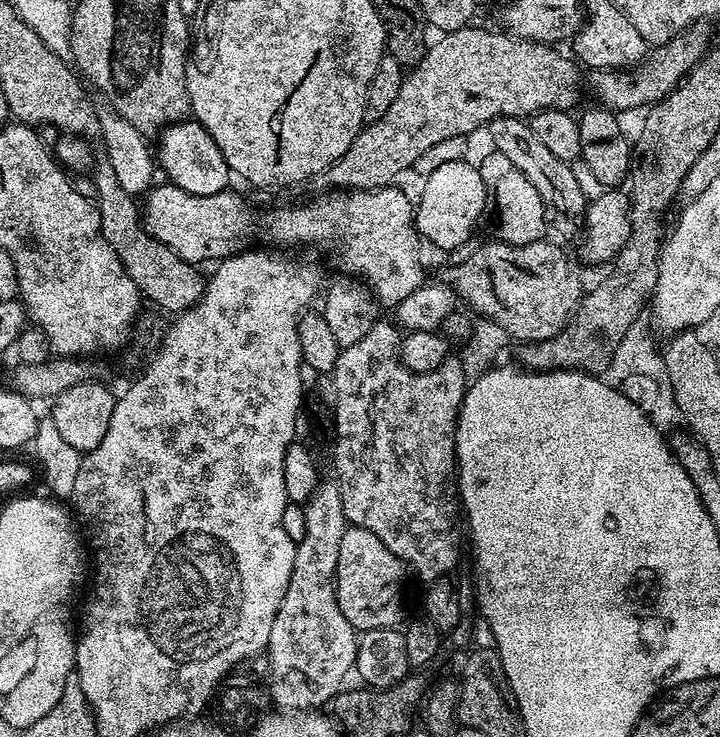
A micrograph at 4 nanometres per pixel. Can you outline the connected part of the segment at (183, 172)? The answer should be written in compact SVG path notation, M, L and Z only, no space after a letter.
M195 119L181 120L179 124L170 124L159 133L158 168L165 172L167 183L178 186L190 194L218 194L229 187L228 163L222 158L222 150L214 146L214 138Z

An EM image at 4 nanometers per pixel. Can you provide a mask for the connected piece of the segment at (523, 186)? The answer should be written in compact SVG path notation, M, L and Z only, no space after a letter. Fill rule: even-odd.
M492 150L484 161L479 161L478 167L484 184L490 189L490 216L492 212L492 224L496 227L497 241L506 244L529 244L541 239L545 235L544 218L545 206L538 190L530 186L526 174L506 158L506 154Z

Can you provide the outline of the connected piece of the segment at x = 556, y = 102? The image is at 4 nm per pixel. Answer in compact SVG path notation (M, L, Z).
M465 26L457 31L443 33L436 44L429 43L423 56L417 62L411 65L410 71L405 75L402 82L402 90L398 90L398 94L394 97L394 102L390 102L390 106L386 109L386 114L382 114L382 118L365 123L361 128L358 138L354 138L354 142L350 142L350 150L346 150L346 154L342 154L342 158L338 158L336 164L331 164L322 174L322 180L328 183L336 190L367 190L370 188L387 188L393 183L392 180L399 172L404 172L413 167L419 155L426 154L427 150L445 141L446 138L465 138L471 137L471 132L476 132L487 126L488 123L496 116L519 116L521 118L531 117L533 114L543 112L545 108L557 108L563 112L575 109L575 104L580 100L580 72L577 61L571 55L563 56L557 49L550 44L539 44L537 40L523 40L520 37L513 37L509 33L500 31L494 32L484 28L472 28L473 26Z

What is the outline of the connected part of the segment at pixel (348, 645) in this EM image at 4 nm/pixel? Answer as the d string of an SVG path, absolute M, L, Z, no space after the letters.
M321 482L316 487L315 492L308 497L303 505L304 517L306 518L306 534L302 534L302 538L296 541L296 553L294 554L294 570L290 570L290 582L286 586L286 594L282 598L282 606L278 606L278 614L274 618L274 626L270 626L270 638L268 639L268 647L266 649L266 659L268 662L267 679L272 680L272 696L270 692L270 700L273 700L275 707L280 710L287 710L292 714L299 714L309 710L320 710L331 701L337 692L345 687L344 679L347 678L356 666L356 642L358 633L355 628L350 626L350 622L346 622L346 614L342 614L342 610L336 601L336 571L338 570L338 549L342 547L342 534L346 527L344 511L342 510L342 494L340 486L335 482Z

